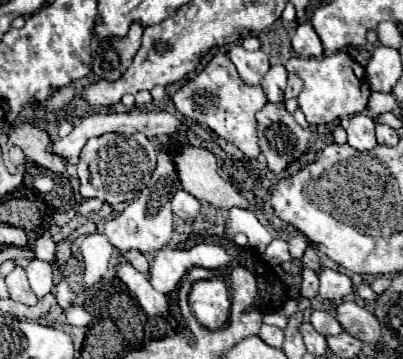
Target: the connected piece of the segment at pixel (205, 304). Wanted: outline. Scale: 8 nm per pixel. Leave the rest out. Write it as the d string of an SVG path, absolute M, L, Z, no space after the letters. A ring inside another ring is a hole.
M220 277L212 281L194 283L190 291L190 307L194 317L208 329L218 329L228 323L230 315L230 289L228 283Z

